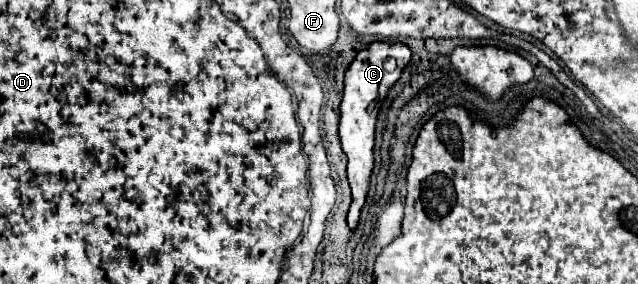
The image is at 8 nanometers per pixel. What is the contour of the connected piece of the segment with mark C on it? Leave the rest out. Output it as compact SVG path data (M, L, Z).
M374 42L366 50L358 52L350 64L344 78L344 98L340 104L340 140L342 150L348 156L348 180L352 188L352 206L348 212L348 228L354 232L358 228L360 210L366 204L370 174L374 168L374 130L382 102L386 100L390 88L398 82L404 68L410 62L410 48L404 44L384 44Z

